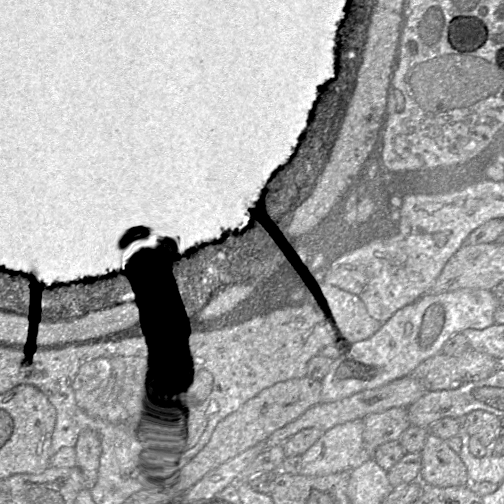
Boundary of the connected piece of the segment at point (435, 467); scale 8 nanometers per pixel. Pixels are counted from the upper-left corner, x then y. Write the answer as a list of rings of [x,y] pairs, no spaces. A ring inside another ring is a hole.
[[[430,432],[420,453],[422,465],[418,480],[422,484],[443,488],[469,484],[465,464],[445,440]]]

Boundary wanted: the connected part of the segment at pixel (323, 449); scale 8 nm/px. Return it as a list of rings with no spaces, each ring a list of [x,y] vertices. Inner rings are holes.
[[[357,419],[336,425],[324,432],[324,434],[301,455],[302,463],[300,474],[306,476],[318,476],[347,471],[359,467],[371,459],[371,453],[367,451],[363,441],[364,423]]]

